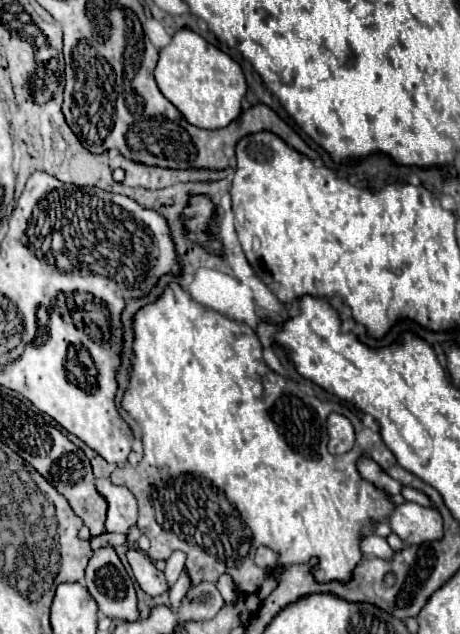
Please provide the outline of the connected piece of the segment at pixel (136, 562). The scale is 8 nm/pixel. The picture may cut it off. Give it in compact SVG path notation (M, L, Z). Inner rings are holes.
M137 525L129 527L129 531L127 531L127 561L133 569L133 575L139 583L139 587L147 595L161 595L169 589L167 581L165 581L165 575L161 571L157 571L155 563L137 549L137 539L139 537L141 537L139 527Z

